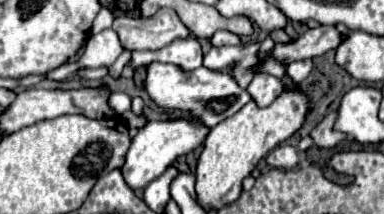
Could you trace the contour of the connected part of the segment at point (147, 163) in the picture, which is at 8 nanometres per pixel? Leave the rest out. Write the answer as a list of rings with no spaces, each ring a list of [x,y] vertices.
[[[197,117],[175,119],[175,121],[169,121],[169,119],[167,121],[149,121],[143,129],[139,129],[135,139],[131,141],[125,165],[121,167],[127,185],[131,185],[131,189],[141,189],[141,187],[149,185],[169,165],[173,165],[177,161],[177,157],[187,155],[187,153],[195,151],[199,145],[203,145],[209,131],[211,129],[207,125],[203,125],[203,121],[199,121]]]

